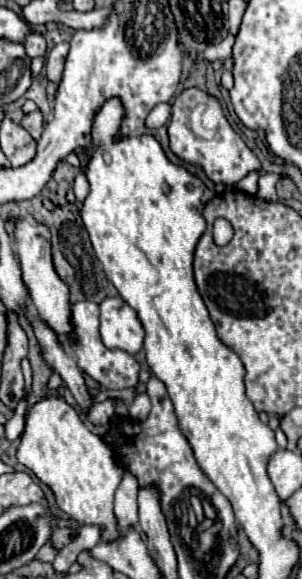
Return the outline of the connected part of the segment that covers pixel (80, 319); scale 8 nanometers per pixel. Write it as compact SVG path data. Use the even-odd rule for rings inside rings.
M78 302L72 304L72 324L74 324L74 334L78 338L78 342L72 346L74 354L76 354L76 362L78 368L86 374L90 374L100 386L108 388L108 390L124 390L124 388L132 388L138 382L138 372L140 366L138 362L124 350L110 350L104 346L102 338L100 338L99 305L96 302Z

